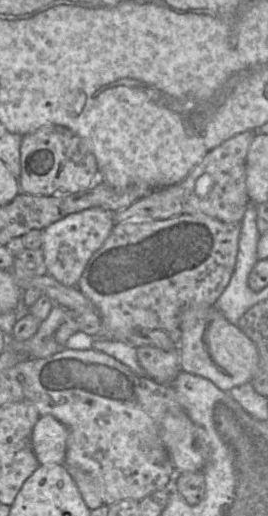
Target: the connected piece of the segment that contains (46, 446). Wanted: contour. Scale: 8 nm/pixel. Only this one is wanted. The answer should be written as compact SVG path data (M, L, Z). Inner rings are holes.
M51 415L40 416L32 430L32 448L40 465L64 464L67 428Z

